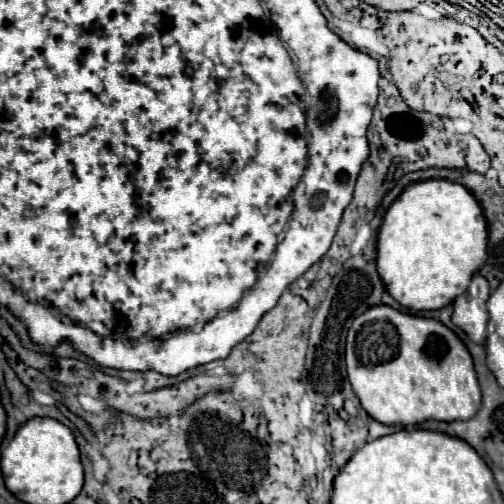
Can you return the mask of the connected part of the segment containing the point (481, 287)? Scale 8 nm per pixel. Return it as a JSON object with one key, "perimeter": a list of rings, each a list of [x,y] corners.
{"perimeter":[[[477,273],[469,285],[469,291],[457,297],[453,303],[453,323],[463,329],[473,343],[483,343],[487,337],[489,315],[485,301],[489,299],[490,292],[487,279]]]}

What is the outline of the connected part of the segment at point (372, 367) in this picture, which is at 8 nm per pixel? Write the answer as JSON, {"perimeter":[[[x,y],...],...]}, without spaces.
{"perimeter":[[[377,305],[369,311],[365,311],[361,317],[357,317],[347,333],[347,345],[345,345],[345,363],[347,363],[347,375],[349,375],[349,381],[351,381],[351,387],[355,391],[355,395],[359,397],[361,401],[361,407],[379,423],[385,423],[385,425],[419,425],[419,423],[425,423],[429,419],[435,419],[435,421],[467,421],[471,419],[477,409],[481,407],[481,389],[479,389],[479,383],[477,383],[477,375],[475,375],[475,369],[473,369],[473,359],[469,355],[469,351],[465,349],[465,345],[461,343],[461,339],[449,329],[445,327],[441,321],[437,319],[425,319],[425,317],[415,317],[415,315],[407,315],[407,313],[401,313],[393,307],[387,307],[387,305]]]}

